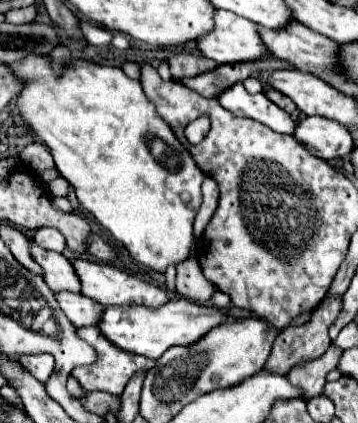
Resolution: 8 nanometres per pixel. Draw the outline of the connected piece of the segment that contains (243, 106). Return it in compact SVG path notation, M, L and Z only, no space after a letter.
M243 83L229 87L229 91L225 91L225 95L219 95L217 101L237 117L259 121L277 133L293 133L295 121L291 119L291 115L269 101L265 93L247 93Z

